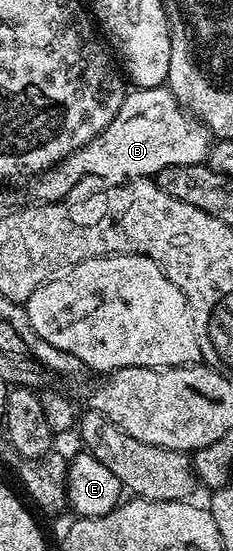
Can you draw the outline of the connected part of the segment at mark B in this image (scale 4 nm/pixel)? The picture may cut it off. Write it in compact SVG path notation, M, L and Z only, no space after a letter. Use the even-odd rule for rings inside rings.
M135 88L124 95L121 110L97 138L30 181L35 195L32 197L38 203L48 204L65 198L82 180L125 184L128 180L155 178L169 166L204 163L212 144L207 129L175 101L170 88Z

